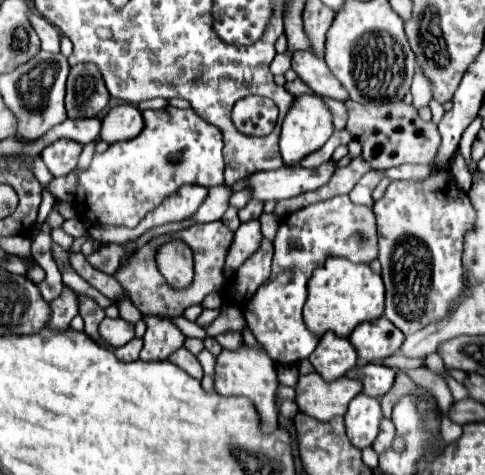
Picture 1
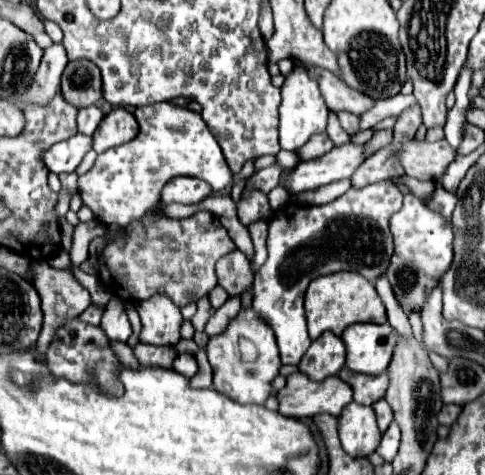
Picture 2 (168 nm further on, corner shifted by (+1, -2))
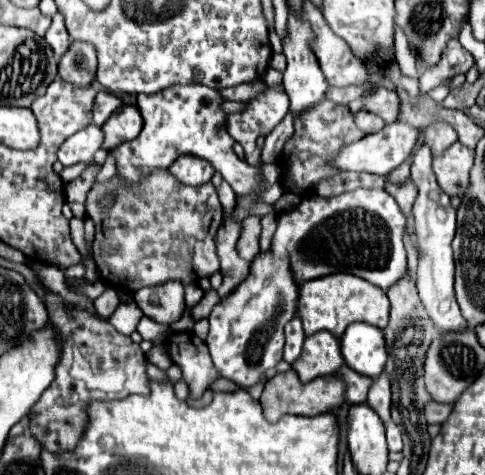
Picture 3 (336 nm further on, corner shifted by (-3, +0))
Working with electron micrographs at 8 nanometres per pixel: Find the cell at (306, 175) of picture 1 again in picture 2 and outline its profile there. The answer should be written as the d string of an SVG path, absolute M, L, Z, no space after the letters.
M352 142L332 148L320 158L302 160L282 182L280 186L288 194L302 194L308 190L318 190L332 182L350 178L354 170L364 162L364 146Z

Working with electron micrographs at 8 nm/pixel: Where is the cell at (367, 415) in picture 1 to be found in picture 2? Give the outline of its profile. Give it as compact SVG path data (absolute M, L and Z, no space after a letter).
M350 402L338 416L338 432L342 448L350 456L368 456L376 450L382 434L376 426L376 414L372 406L360 406Z

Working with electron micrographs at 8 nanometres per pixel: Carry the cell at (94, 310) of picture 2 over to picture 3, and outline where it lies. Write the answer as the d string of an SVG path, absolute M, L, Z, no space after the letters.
M108 288L108 290L104 292L104 296L100 296L100 298L94 300L96 312L98 312L102 318L110 318L112 312L114 312L114 308L116 308L118 304L120 304L120 298L118 298L118 294L116 294L112 288Z

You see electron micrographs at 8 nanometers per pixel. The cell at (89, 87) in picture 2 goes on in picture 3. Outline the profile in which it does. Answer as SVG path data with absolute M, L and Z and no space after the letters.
M72 42L60 58L58 76L76 86L88 86L96 78L96 48L88 42Z

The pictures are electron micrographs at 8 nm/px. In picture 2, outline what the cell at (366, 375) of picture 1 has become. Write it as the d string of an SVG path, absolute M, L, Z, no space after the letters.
M342 368L338 374L344 382L348 382L354 390L354 400L358 404L372 406L380 398L384 398L386 388L388 388L388 374L378 374L378 376L368 376L368 374L356 374L348 368Z

